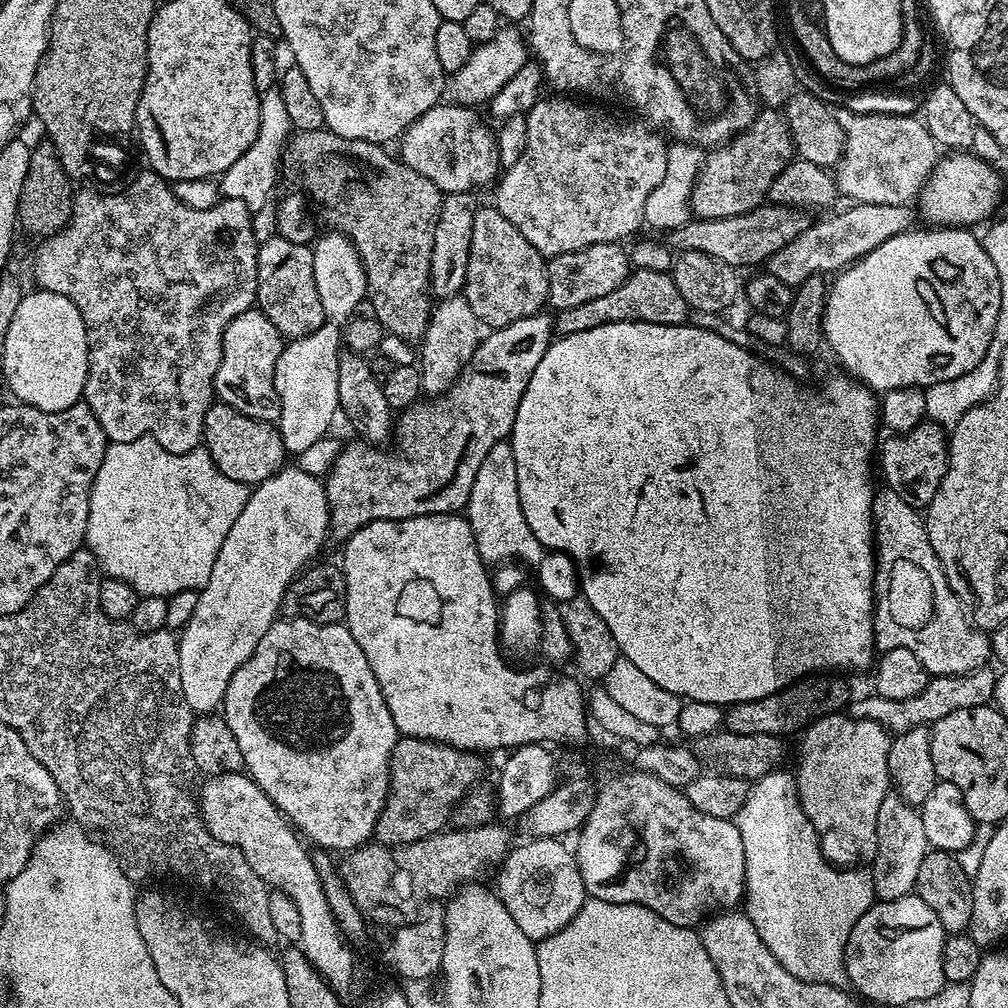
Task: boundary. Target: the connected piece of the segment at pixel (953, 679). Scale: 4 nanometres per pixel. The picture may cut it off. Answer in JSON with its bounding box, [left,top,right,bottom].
[849,667,997,735]

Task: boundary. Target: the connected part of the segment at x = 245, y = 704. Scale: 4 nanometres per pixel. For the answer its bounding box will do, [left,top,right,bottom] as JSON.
[222,618,398,854]

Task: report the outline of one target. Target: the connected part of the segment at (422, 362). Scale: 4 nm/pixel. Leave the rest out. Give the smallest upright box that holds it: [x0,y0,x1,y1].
[418,295,481,398]

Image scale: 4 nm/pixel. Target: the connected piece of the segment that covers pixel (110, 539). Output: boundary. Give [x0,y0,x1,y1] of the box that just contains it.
[84,436,249,598]

